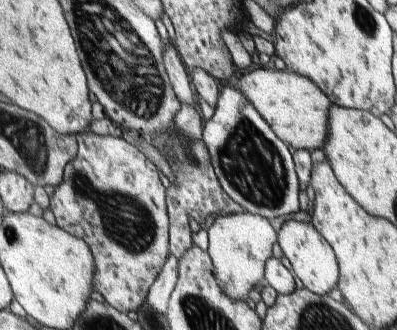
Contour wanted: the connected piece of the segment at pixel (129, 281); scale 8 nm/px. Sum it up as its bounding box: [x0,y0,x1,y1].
[50,133,170,313]

